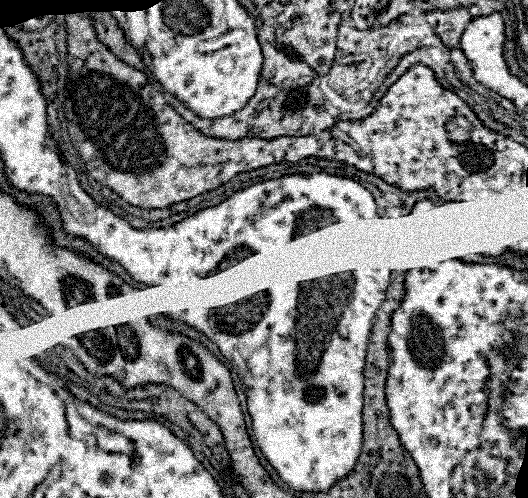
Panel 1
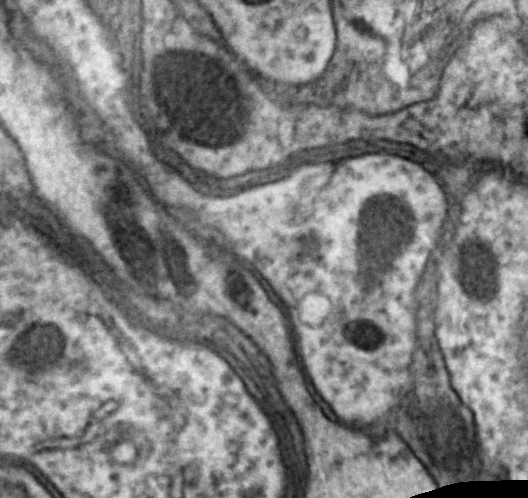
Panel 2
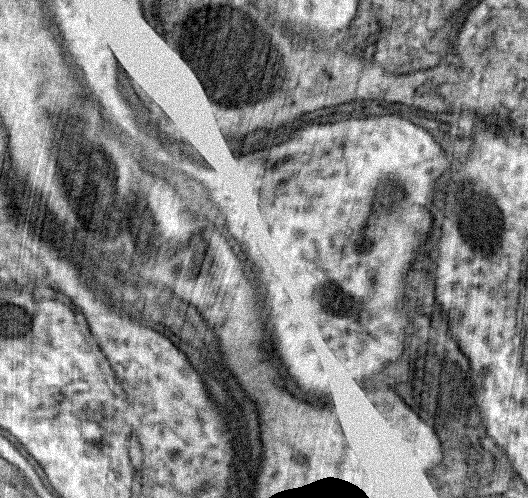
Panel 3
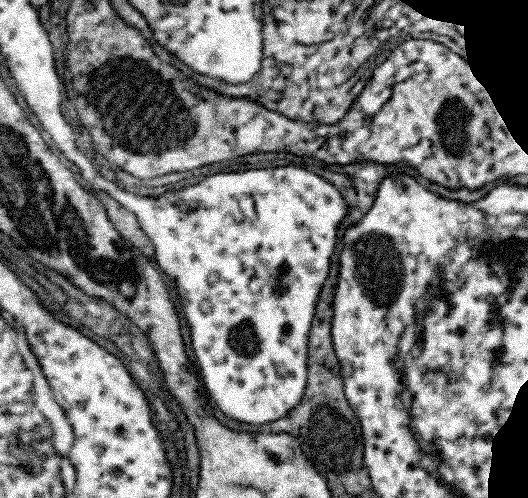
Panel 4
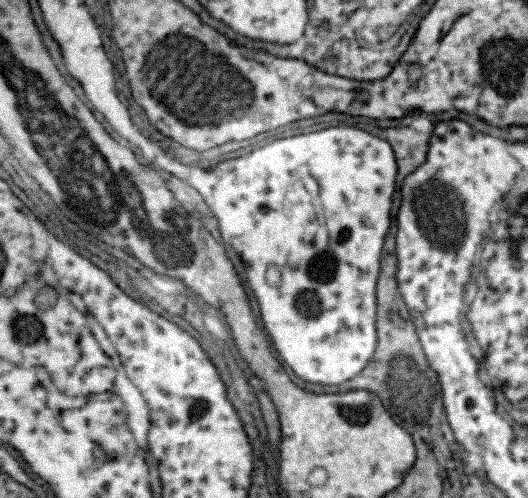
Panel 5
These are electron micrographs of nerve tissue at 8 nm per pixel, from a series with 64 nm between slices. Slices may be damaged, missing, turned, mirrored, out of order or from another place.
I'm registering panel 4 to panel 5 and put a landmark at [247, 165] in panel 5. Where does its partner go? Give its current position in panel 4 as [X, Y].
[189, 194]

